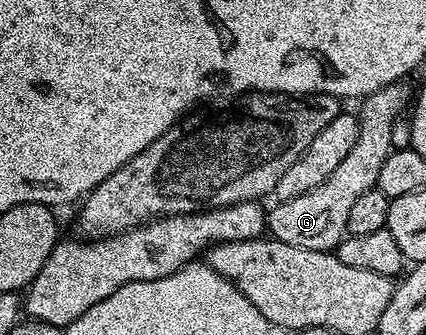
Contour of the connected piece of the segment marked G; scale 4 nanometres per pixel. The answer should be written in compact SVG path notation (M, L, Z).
M403 81L390 84L378 92L369 94L359 103L358 140L354 140L354 148L342 159L342 164L318 184L306 196L294 196L289 202L277 201L273 210L266 214L266 230L271 237L282 244L290 244L294 248L310 248L311 250L335 251L340 245L341 238L346 234L346 219L350 213L350 207L358 201L362 192L370 192L376 189L378 172L382 169L382 163L393 149L391 144L391 132L398 123L400 113L405 110L410 102L408 90Z

